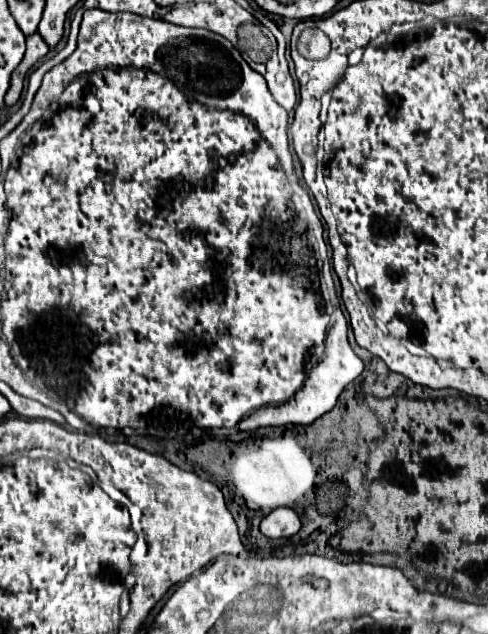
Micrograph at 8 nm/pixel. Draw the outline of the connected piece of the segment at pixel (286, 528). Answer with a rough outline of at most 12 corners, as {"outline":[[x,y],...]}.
{"outline":[[275,508],[261,520],[267,538],[289,538],[301,528],[291,508]]}

